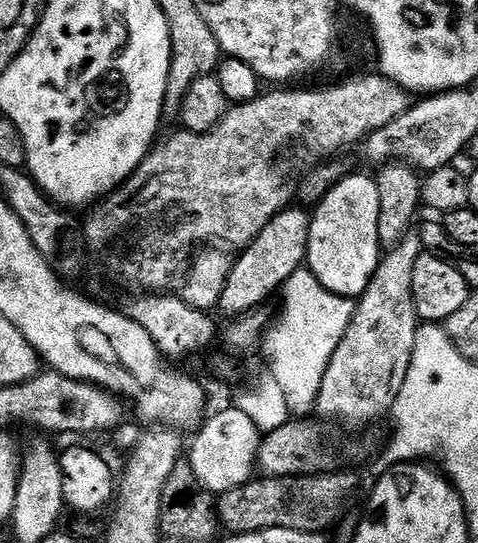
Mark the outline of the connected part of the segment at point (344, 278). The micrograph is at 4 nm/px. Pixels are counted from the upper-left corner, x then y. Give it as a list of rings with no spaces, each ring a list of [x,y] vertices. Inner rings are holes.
[[[350,175],[346,178],[345,177],[346,176],[339,178],[338,181],[336,181],[336,183],[327,190],[326,194],[317,202],[317,205],[319,204],[318,207],[315,211],[314,209],[312,211],[309,225],[308,248],[306,250],[306,265],[307,268],[315,275],[323,288],[332,292],[332,294],[356,299],[359,298],[367,289],[367,286],[376,272],[382,258],[382,242],[379,237],[379,219],[381,215],[381,203],[384,200],[384,197],[382,190],[378,186],[377,180],[373,176],[371,178],[366,175]]]

